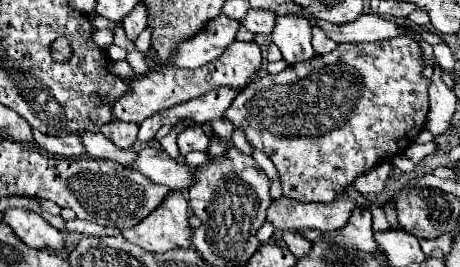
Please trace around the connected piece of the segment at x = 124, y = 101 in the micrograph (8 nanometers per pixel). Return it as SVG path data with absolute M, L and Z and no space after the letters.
M235 40L223 52L223 58L217 58L215 62L211 62L211 66L203 66L203 68L197 68L197 70L165 66L165 68L159 68L155 72L149 72L147 76L135 78L131 82L131 94L125 94L123 98L119 98L119 102L115 102L113 114L115 114L117 120L139 124L159 110L167 110L175 104L183 104L191 98L203 96L211 90L217 90L217 88L223 88L223 86L227 86L231 90L241 90L261 70L261 60L263 60L261 50L255 42L237 42Z

